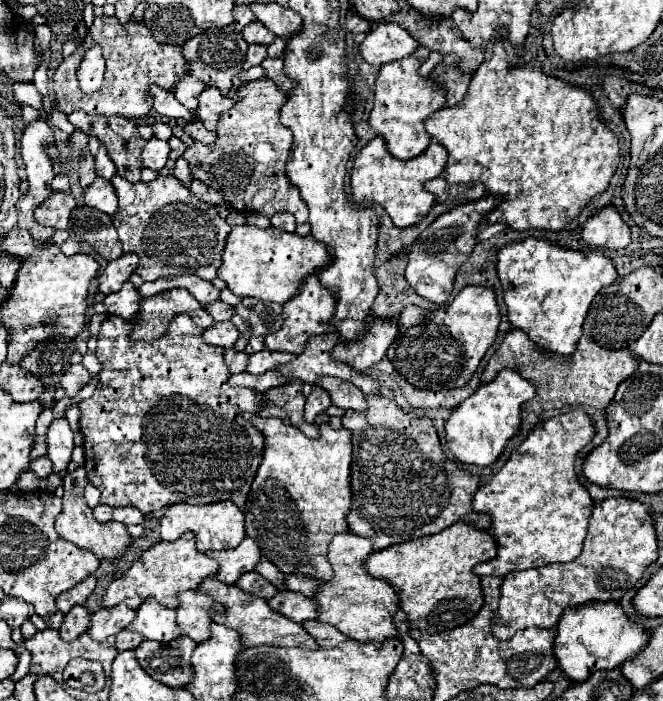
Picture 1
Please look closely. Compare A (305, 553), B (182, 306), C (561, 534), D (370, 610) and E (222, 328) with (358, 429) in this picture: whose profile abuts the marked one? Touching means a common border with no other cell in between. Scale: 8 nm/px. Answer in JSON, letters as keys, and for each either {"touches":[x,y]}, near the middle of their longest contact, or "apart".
{"A":{"touches":[350,476]},"B":"apart","C":{"touches":[473,498]},"D":{"touches":[364,537]},"E":"apart"}

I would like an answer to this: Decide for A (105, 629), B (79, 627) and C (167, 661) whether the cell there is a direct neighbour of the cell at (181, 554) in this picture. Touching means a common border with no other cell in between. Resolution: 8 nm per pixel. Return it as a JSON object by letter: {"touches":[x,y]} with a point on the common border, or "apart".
{"A":{"touches":[120,603]},"B":"apart","C":"apart"}

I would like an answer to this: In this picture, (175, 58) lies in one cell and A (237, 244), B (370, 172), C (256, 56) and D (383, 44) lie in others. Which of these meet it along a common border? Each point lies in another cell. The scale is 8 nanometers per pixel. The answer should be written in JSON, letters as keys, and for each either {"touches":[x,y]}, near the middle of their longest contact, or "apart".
{"A":"apart","B":"apart","C":"apart","D":"apart"}

